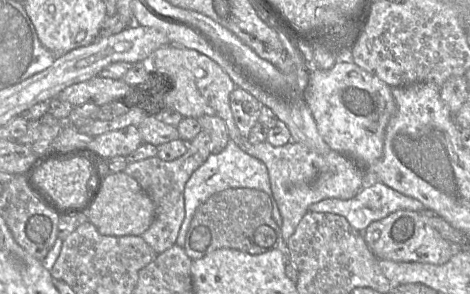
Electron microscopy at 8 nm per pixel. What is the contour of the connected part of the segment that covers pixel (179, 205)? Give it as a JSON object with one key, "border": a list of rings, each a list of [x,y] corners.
{"border":[[[188,144],[187,152],[173,161],[164,161],[158,156],[154,156],[140,161],[130,162],[124,169],[123,172],[133,177],[154,203],[155,218],[141,237],[157,254],[164,252],[176,243],[185,218],[185,185],[192,173],[204,162],[205,160],[197,149],[189,148]]]}

